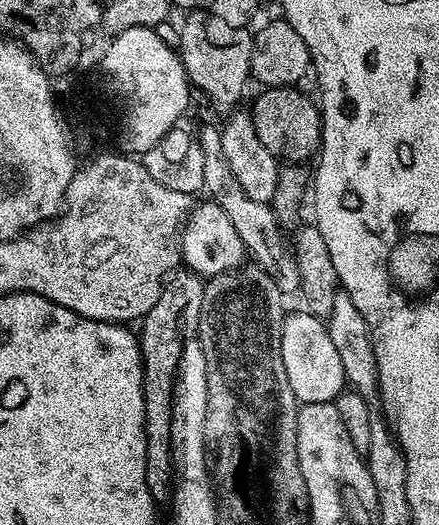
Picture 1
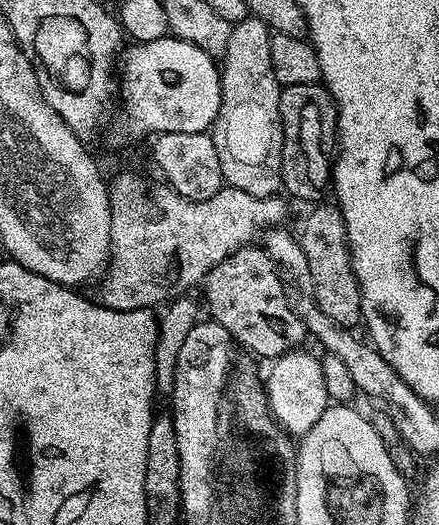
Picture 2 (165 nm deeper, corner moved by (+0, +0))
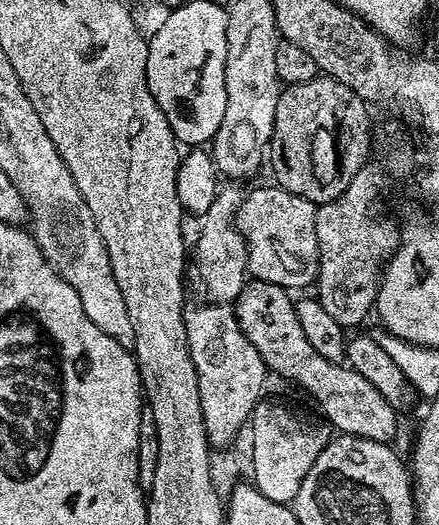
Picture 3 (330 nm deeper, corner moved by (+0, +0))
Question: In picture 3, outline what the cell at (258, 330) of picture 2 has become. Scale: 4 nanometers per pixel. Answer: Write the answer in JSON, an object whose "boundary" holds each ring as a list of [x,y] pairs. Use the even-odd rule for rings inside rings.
{"boundary":[[[249,279],[244,289],[240,291],[238,299],[234,301],[234,307],[242,334],[246,334],[246,338],[250,338],[250,342],[254,342],[254,350],[258,350],[265,369],[269,373],[277,372],[278,375],[285,376],[288,380],[296,380],[298,387],[305,388],[320,403],[320,408],[324,411],[325,416],[323,419],[337,433],[358,438],[370,438],[374,442],[383,444],[395,441],[398,413],[391,408],[382,394],[366,378],[362,378],[362,375],[356,373],[352,367],[345,366],[343,363],[326,362],[326,358],[322,358],[322,354],[318,354],[318,350],[314,350],[314,346],[310,346],[310,341],[302,331],[302,325],[298,322],[296,305],[287,288],[274,286],[274,282]]]}

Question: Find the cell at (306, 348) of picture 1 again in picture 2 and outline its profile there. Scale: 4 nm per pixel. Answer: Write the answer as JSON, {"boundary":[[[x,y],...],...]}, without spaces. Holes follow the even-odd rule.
{"boundary":[[[293,350],[285,356],[277,356],[271,361],[269,368],[272,369],[268,372],[268,380],[266,376],[266,391],[272,418],[292,438],[304,437],[310,426],[314,426],[314,422],[322,418],[330,403],[319,359],[304,351]]]}

